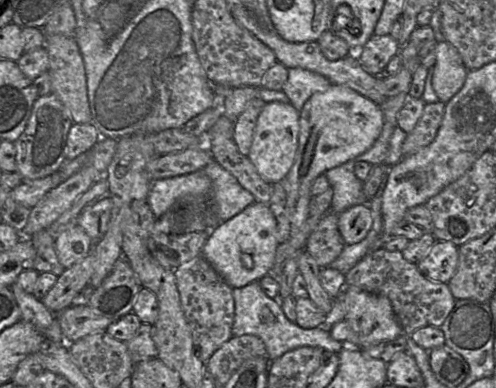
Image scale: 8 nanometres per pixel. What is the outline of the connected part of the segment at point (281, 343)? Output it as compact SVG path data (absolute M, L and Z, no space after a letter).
M259 281L244 287L233 288L233 297L235 302L233 336L255 335L261 338L266 345L269 361L274 361L284 353L303 346L320 347L328 353L339 353L343 348L343 343L333 339L330 331L320 327L304 329L296 322L291 322L284 314L281 306L264 293Z

